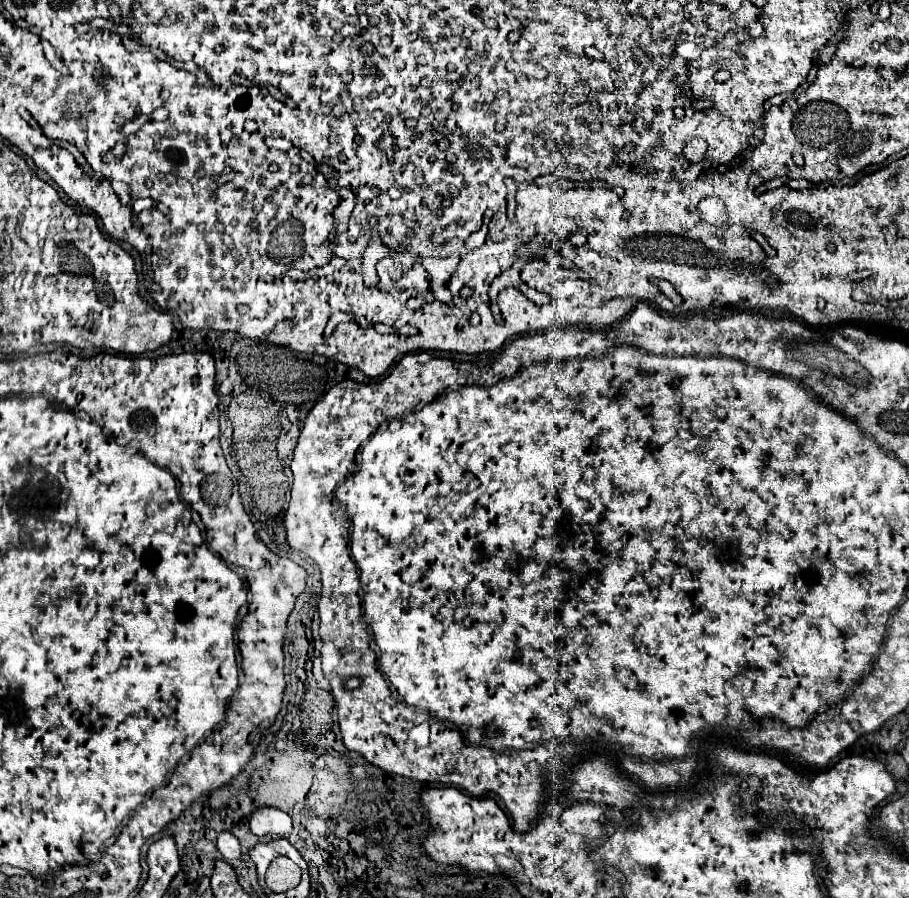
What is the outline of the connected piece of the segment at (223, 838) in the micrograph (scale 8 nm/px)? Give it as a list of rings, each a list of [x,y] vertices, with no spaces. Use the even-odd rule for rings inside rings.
[[[220,831],[216,839],[216,847],[226,863],[230,863],[232,867],[240,863],[240,843],[232,831]]]

